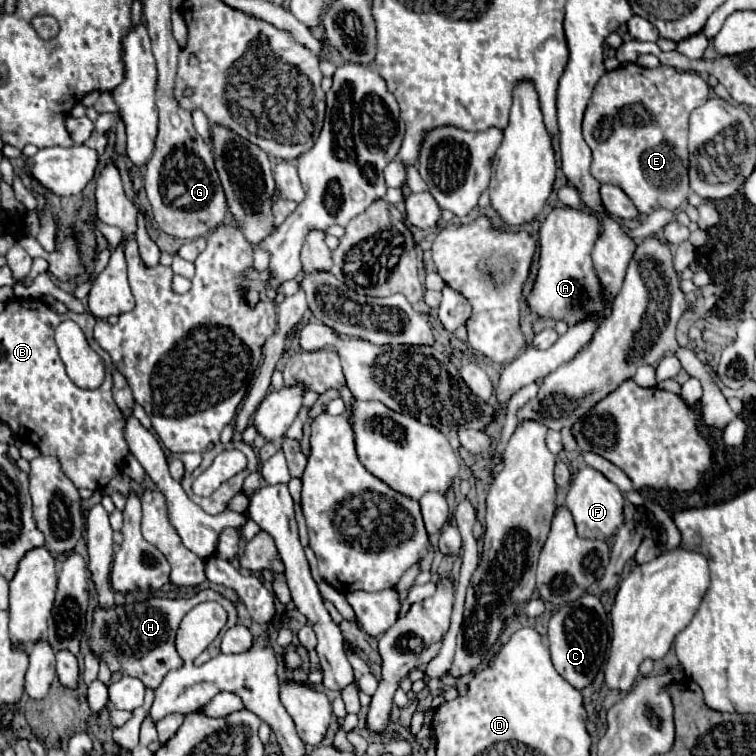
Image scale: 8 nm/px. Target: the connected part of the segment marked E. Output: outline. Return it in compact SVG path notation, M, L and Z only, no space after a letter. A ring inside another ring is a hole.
M622 64L606 72L588 102L584 140L592 150L592 176L598 182L620 186L640 214L658 208L678 210L690 192L688 186L688 116L708 100L710 86L696 72L678 72L670 66L656 70Z

